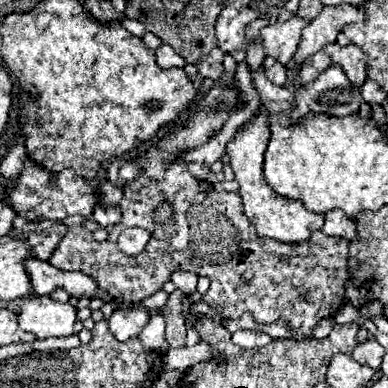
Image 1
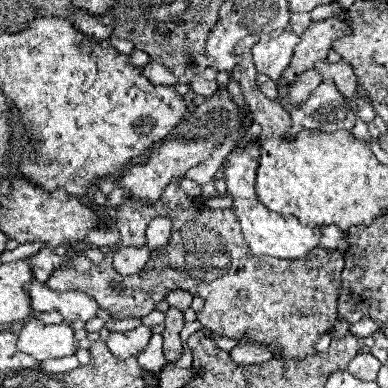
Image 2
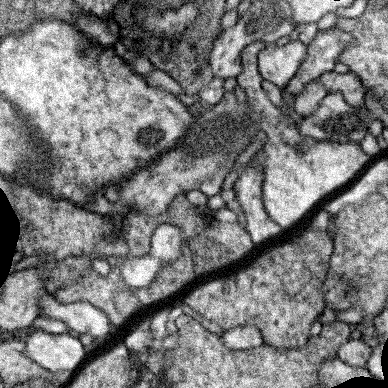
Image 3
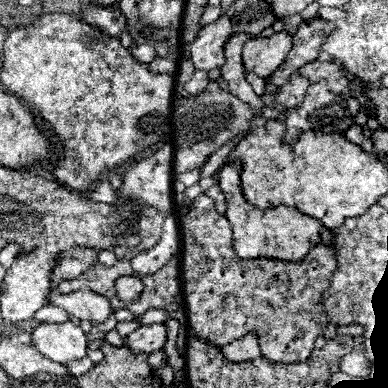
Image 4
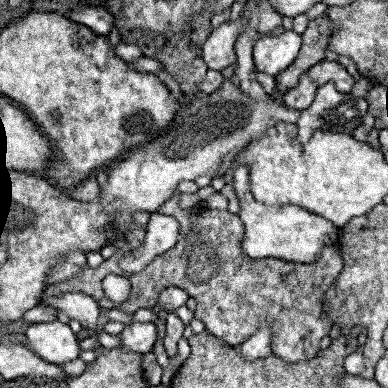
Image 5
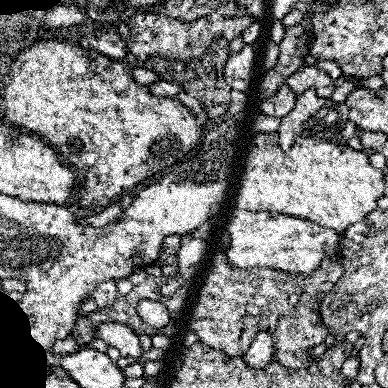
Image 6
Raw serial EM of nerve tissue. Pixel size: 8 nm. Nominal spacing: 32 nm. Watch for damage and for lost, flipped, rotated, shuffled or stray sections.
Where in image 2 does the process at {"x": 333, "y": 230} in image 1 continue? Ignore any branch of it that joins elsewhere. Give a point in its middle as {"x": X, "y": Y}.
{"x": 333, "y": 238}

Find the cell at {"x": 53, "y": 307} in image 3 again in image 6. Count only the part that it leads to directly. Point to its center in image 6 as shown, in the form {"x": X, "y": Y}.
{"x": 117, "y": 335}

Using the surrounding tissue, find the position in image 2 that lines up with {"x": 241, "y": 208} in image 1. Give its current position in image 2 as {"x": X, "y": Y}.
{"x": 236, "y": 226}

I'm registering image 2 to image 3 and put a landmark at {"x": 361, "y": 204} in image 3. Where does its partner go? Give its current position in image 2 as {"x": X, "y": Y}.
{"x": 371, "y": 218}

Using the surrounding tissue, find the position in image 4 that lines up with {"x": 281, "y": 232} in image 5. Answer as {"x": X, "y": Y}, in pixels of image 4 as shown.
{"x": 272, "y": 232}

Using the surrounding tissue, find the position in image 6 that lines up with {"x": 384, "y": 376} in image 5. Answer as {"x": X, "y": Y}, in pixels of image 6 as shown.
{"x": 385, "y": 379}

